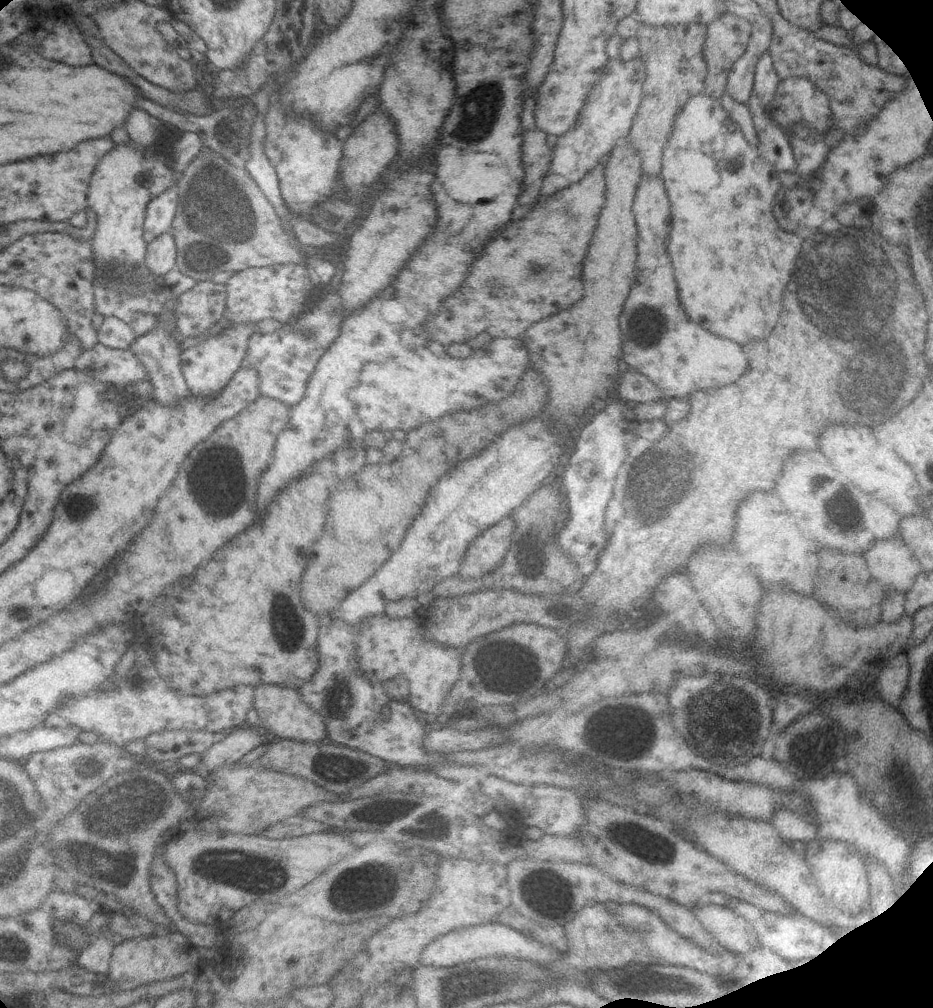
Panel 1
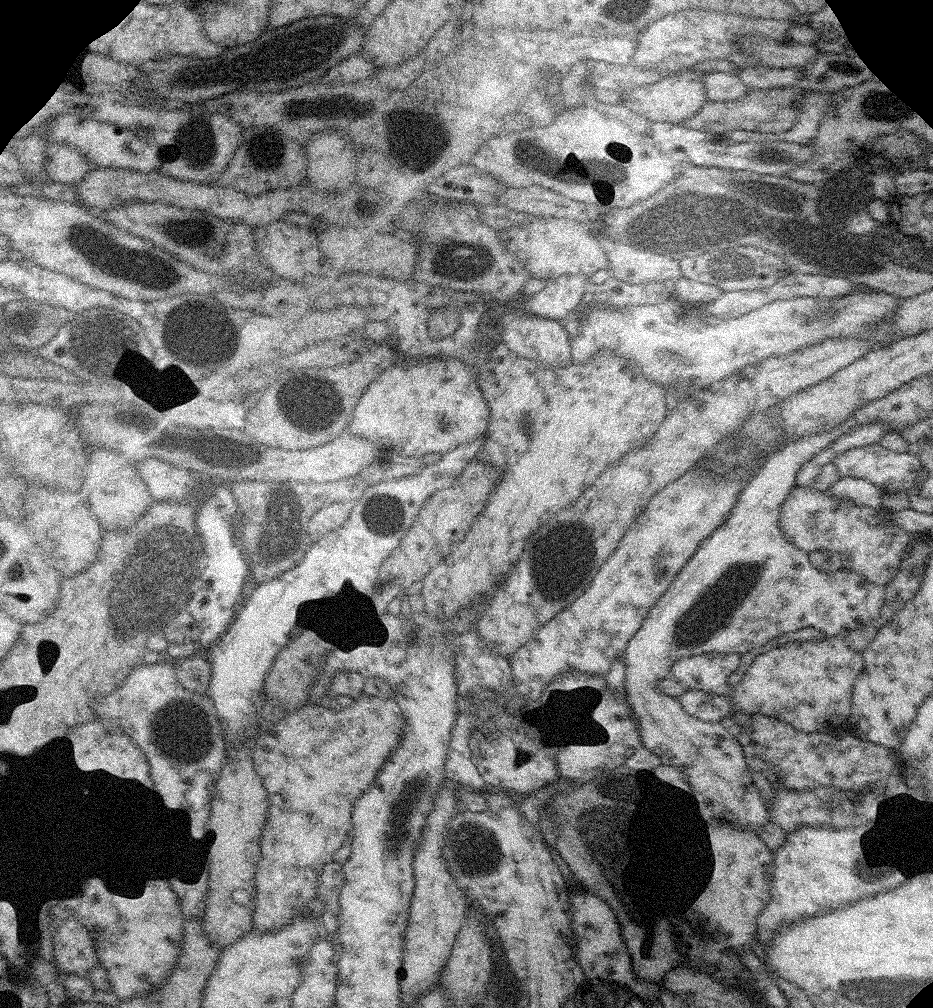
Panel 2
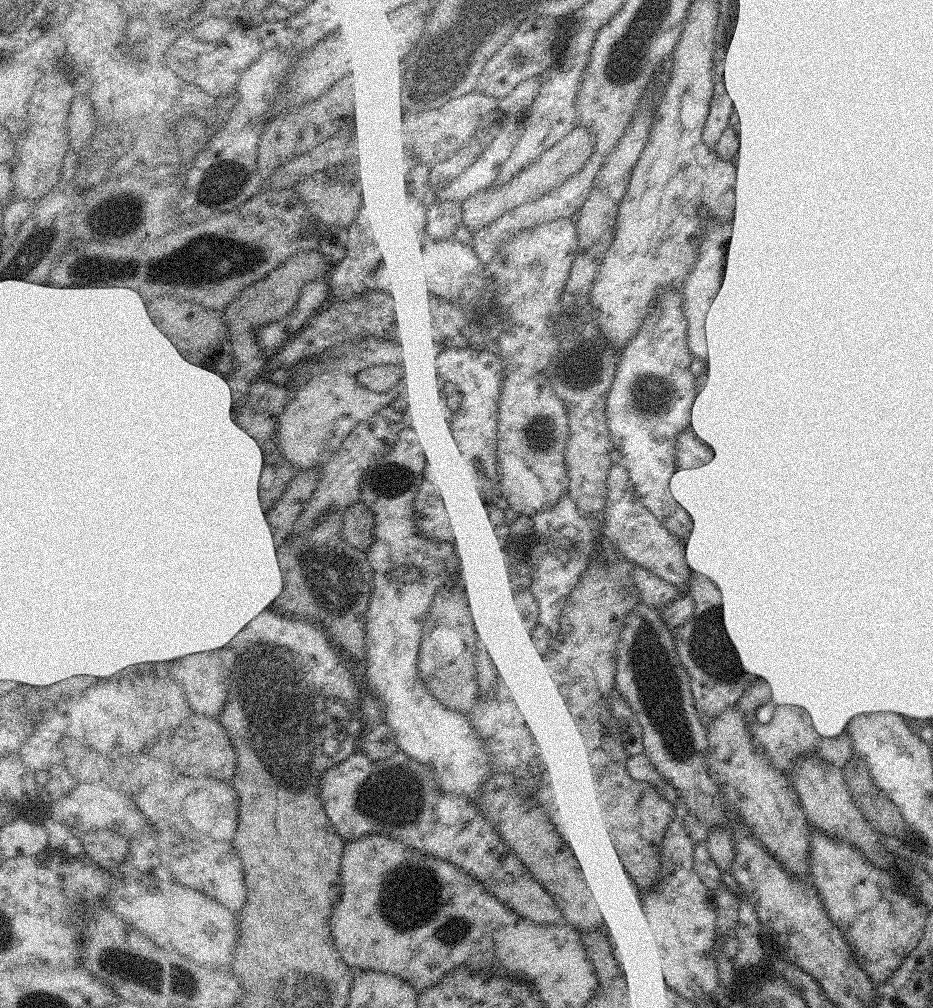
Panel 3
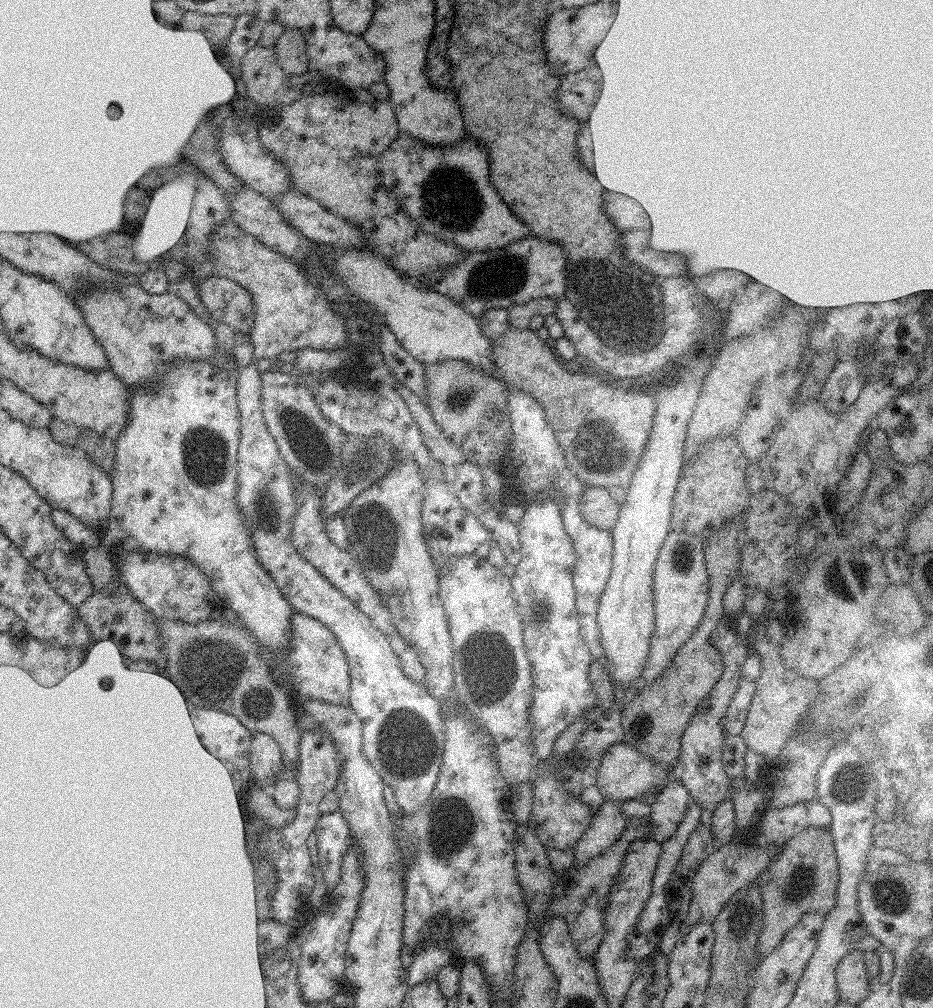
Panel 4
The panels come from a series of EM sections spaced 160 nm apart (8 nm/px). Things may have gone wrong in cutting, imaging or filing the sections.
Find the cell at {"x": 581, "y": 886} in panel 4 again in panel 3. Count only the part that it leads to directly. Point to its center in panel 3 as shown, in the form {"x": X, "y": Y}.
{"x": 567, "y": 160}

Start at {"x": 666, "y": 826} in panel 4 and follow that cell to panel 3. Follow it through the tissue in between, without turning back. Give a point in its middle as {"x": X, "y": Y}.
{"x": 443, "y": 220}

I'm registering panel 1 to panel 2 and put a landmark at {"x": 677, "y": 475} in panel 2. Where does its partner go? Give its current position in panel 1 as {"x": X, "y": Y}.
{"x": 122, "y": 545}

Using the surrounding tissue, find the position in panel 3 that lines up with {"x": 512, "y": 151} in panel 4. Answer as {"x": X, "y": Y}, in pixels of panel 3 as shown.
{"x": 319, "y": 920}

